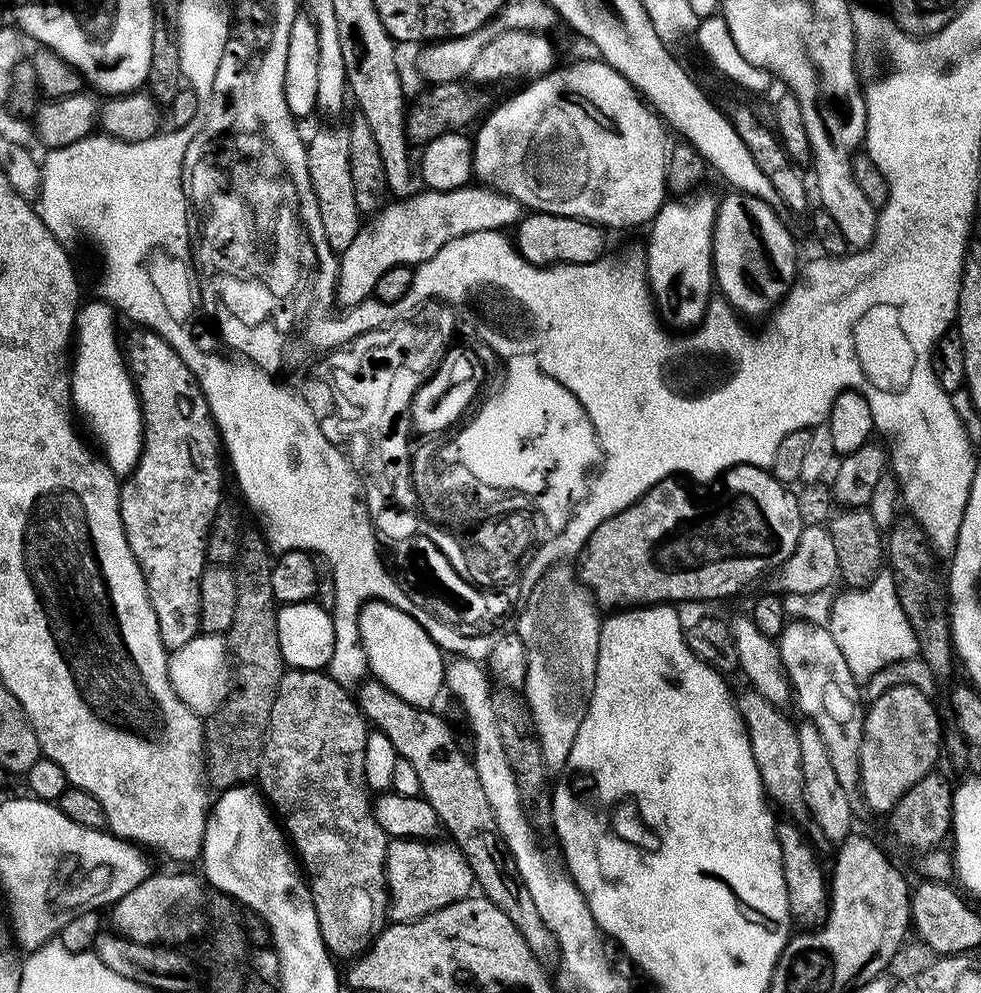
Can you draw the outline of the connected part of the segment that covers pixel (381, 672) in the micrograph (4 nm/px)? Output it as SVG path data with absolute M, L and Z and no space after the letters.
M370 600L363 604L358 626L371 675L415 708L431 709L440 696L440 688L442 692L445 687L446 660L430 634L418 626L415 617L384 600Z

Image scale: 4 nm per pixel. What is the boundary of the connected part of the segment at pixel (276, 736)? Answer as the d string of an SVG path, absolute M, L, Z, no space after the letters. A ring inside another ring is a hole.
M288 668L280 680L280 689L276 691L274 706L270 710L268 732L264 735L264 749L262 750L260 765L256 771L259 791L262 793L265 801L274 809L275 815L282 821L283 831L286 833L299 863L302 865L302 872L306 877L306 883L314 902L314 914L318 914L318 930L322 934L322 942L328 947L328 951L333 957L339 958L341 956L344 962L351 962L356 957L362 955L363 952L367 952L368 948L372 945L372 941L384 931L390 920L388 874L385 871L388 862L390 837L384 833L382 826L378 826L375 816L372 815L372 804L370 803L369 793L363 787L360 787L360 785L364 784L366 738L369 731L370 725L364 719L360 705L354 699L353 693L349 689L342 687L338 682L334 682L334 678L328 675L327 671ZM319 784L333 784L333 788L327 792L326 789L319 788ZM343 784L358 784L361 789L343 788Z

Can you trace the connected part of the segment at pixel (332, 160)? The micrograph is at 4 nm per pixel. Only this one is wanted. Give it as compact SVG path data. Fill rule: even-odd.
M324 128L316 132L307 141L309 176L313 182L314 194L317 195L318 209L322 216L322 230L326 230L326 242L332 251L341 254L350 246L362 227L362 214L358 210L358 202L354 202L354 181L350 178L350 150L348 149L348 133L336 128Z

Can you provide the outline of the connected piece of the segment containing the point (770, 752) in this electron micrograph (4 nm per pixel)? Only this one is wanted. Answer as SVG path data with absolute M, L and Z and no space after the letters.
M746 690L738 696L740 717L744 719L744 725L750 738L750 746L754 754L754 760L758 766L758 774L764 783L764 791L771 803L777 809L785 808L787 815L792 818L805 815L806 805L804 796L804 782L802 772L802 753L799 749L800 734L797 725L792 725L783 716L781 709L762 694Z

